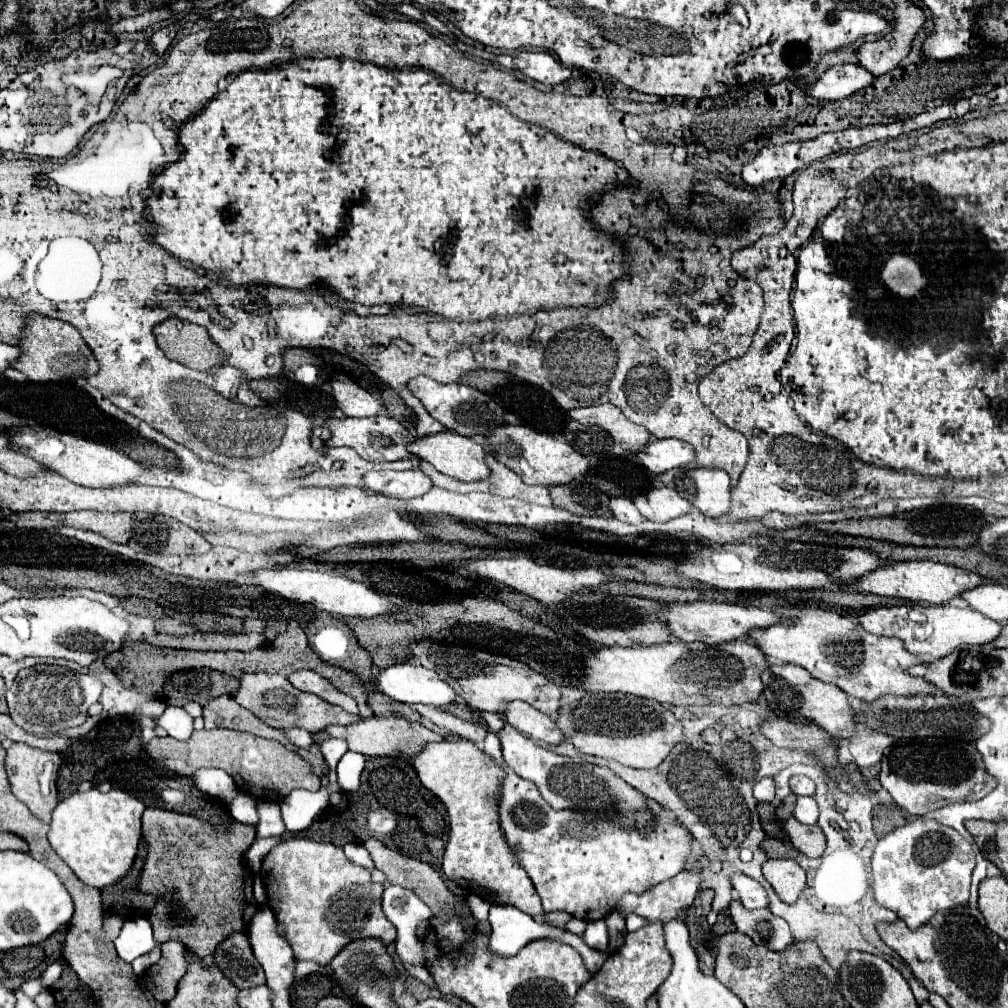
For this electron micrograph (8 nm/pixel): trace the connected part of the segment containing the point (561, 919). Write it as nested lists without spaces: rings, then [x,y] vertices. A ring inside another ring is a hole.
[[[562,911],[546,913],[546,917],[548,917],[548,924],[553,927],[558,927],[558,929],[564,929],[564,925],[569,921],[572,916],[568,913],[564,913]]]

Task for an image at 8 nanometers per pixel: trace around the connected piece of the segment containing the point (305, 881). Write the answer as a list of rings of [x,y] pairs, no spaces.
[[[300,837],[286,839],[264,857],[262,877],[266,877],[268,905],[284,925],[296,961],[328,965],[350,941],[378,937],[388,945],[396,939],[396,927],[380,907],[384,885],[374,883],[368,869],[348,861],[342,847]]]

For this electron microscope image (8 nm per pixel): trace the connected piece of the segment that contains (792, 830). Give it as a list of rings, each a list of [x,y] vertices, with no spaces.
[[[792,817],[786,821],[784,827],[786,827],[786,833],[788,833],[792,845],[806,857],[820,857],[824,853],[824,847],[826,847],[824,833],[820,831],[818,825],[808,827]]]

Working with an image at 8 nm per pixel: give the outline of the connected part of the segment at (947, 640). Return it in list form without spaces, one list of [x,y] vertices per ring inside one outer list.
[[[930,605],[930,607],[876,607],[868,609],[866,613],[860,615],[860,623],[866,631],[872,635],[882,635],[882,637],[898,637],[904,641],[904,647],[910,653],[924,655],[924,657],[936,657],[942,659],[956,649],[962,649],[966,645],[986,645],[992,643],[1000,631],[1002,623],[994,619],[986,619],[978,611],[972,609],[956,609],[952,605]]]

